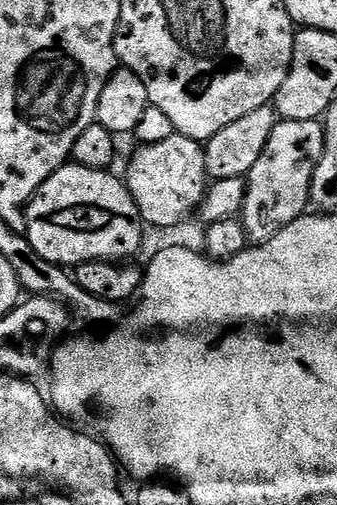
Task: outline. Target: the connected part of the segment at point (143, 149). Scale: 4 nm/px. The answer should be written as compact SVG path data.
M174 135L162 143L140 145L128 161L126 184L145 226L172 229L179 221L195 214L210 184L206 171L206 155L201 142Z

